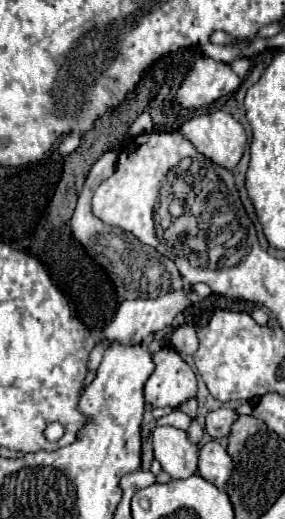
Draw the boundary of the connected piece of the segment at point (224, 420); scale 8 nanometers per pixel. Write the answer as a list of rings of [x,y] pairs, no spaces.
[[[220,407],[220,409],[212,411],[212,413],[208,413],[208,417],[206,417],[206,433],[212,435],[214,439],[226,437],[236,419],[238,419],[238,415],[232,409]]]

